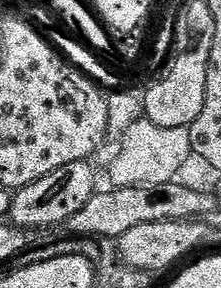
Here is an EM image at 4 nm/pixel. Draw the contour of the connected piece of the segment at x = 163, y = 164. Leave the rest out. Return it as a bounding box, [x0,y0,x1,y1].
[108,118,193,189]

